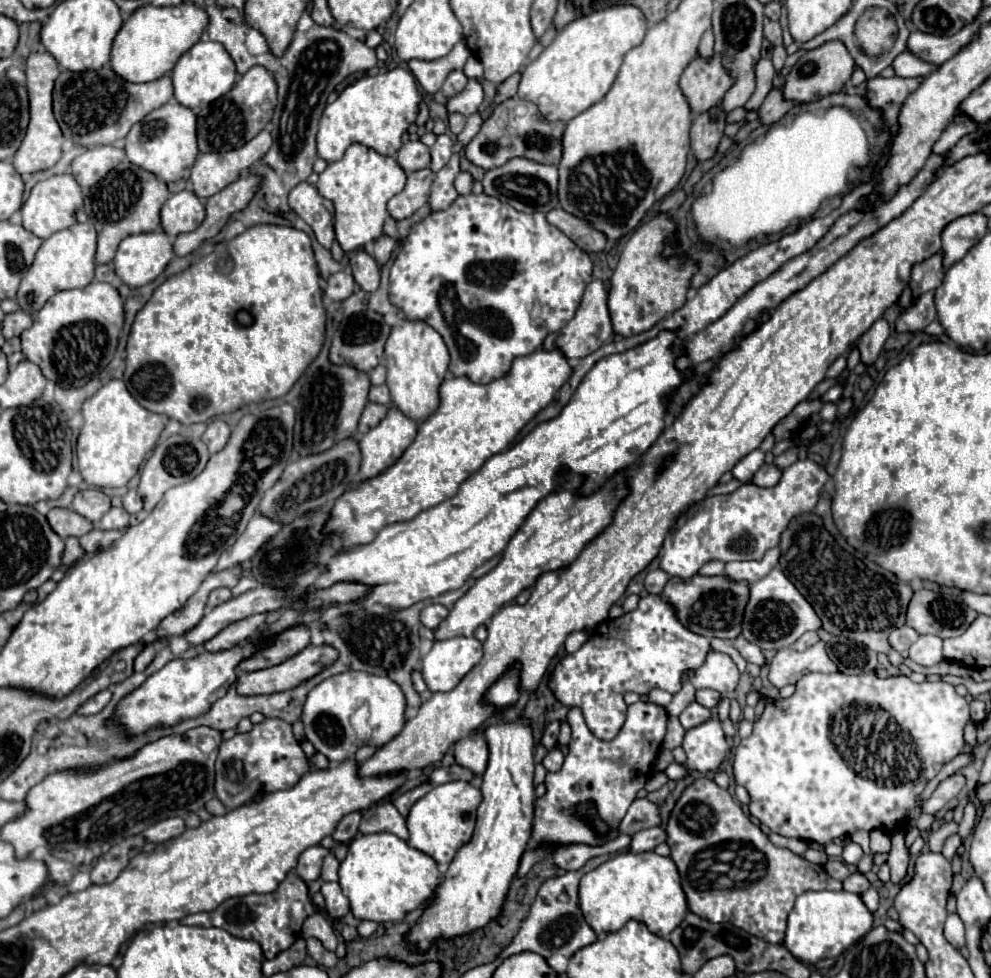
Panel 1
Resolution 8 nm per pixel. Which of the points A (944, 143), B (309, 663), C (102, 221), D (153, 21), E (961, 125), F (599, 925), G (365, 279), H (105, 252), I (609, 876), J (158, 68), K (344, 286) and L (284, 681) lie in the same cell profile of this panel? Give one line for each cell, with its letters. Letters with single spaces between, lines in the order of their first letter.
A E
B L
C H
D J
F I
G
K

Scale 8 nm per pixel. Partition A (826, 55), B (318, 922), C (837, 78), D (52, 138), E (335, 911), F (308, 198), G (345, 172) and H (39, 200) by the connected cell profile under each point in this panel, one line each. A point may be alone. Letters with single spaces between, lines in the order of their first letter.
A C
B
D
E
F
G
H

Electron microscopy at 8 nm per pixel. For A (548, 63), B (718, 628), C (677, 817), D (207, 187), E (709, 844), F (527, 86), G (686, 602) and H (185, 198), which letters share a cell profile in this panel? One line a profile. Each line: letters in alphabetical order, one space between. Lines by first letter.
A F
B G
C E
D
H

